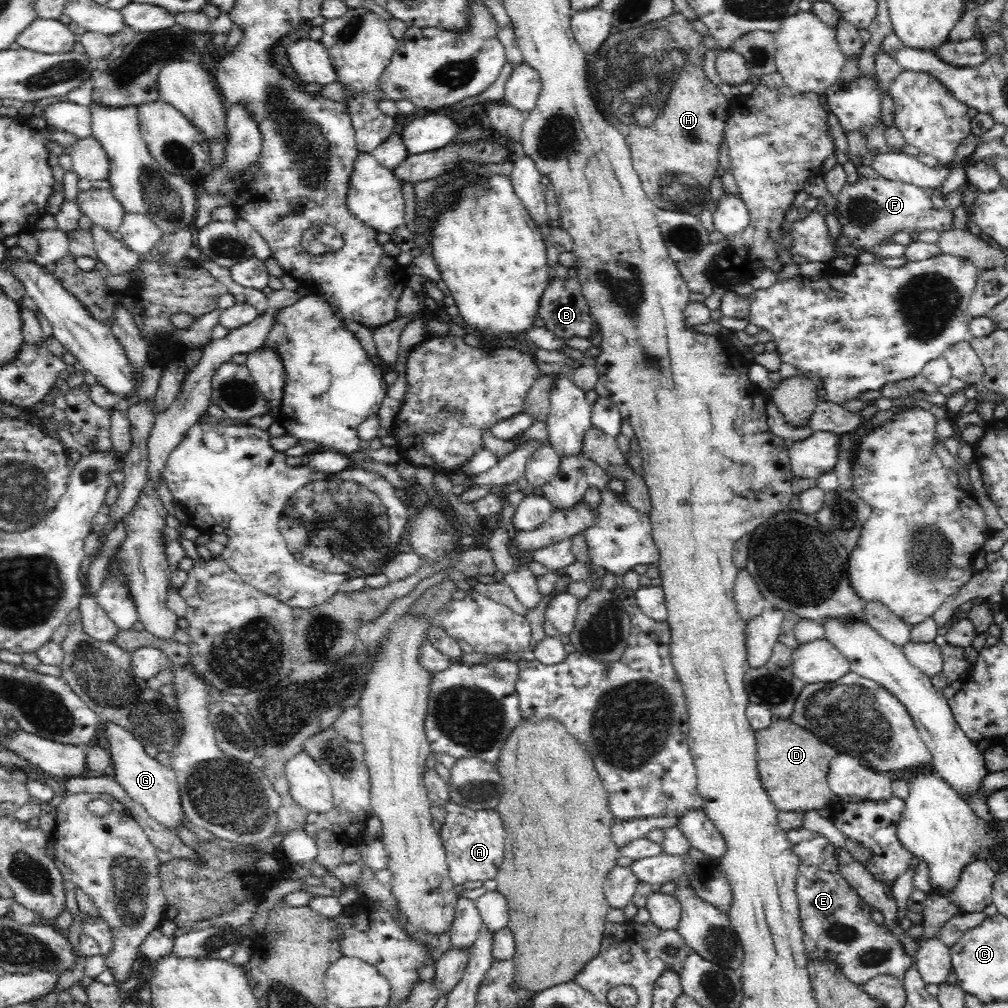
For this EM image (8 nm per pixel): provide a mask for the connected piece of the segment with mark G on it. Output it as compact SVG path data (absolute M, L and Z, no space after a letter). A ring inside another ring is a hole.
M107 722L105 737L110 745L110 755L115 771L114 779L134 802L138 802L146 809L156 822L176 832L180 826L184 825L184 809L182 809L177 774L171 768L158 763L156 758L148 756L141 739L130 734L125 728Z

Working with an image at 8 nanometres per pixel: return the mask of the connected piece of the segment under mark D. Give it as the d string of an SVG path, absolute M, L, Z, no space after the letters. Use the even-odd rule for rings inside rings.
M772 717L772 722L768 728L755 730L754 736L758 750L757 769L759 777L764 790L774 803L776 810L780 812L808 812L820 810L820 808L824 808L825 806L834 807L833 792L830 790L830 785L827 782L828 764L838 754L832 746L820 742L820 739L816 735L798 726L798 724L791 720L778 717Z

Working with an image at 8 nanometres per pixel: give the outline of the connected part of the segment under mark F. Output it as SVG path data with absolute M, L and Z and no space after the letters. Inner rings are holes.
M860 177L855 184L846 182L836 200L838 209L833 217L841 224L840 238L850 237L850 243L858 249L873 250L897 232L936 230L941 233L954 228L953 214L946 208L934 210L931 198L924 189L883 177Z

